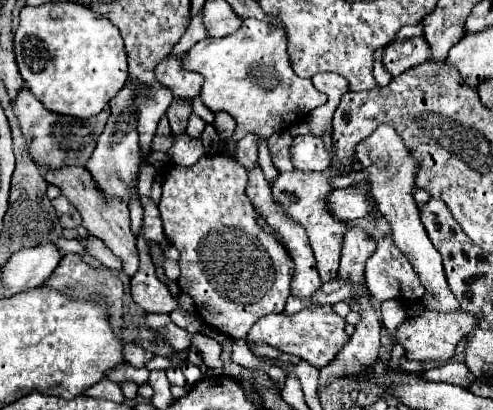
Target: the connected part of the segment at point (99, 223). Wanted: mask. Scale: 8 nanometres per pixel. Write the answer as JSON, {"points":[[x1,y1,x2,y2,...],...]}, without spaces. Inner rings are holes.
{"points":[[38,166,44,180,48,184,54,184,60,188,60,192,76,206,76,210,82,214,82,226,88,230,88,234,100,238,120,260,122,260,122,270,132,278,138,272,140,258,138,258,138,248,136,248,136,236,130,230,130,216,128,216,128,206,124,202,110,202,102,198,94,186,94,180,90,178,88,170,82,166,62,166,62,170,50,170,46,166]]}

